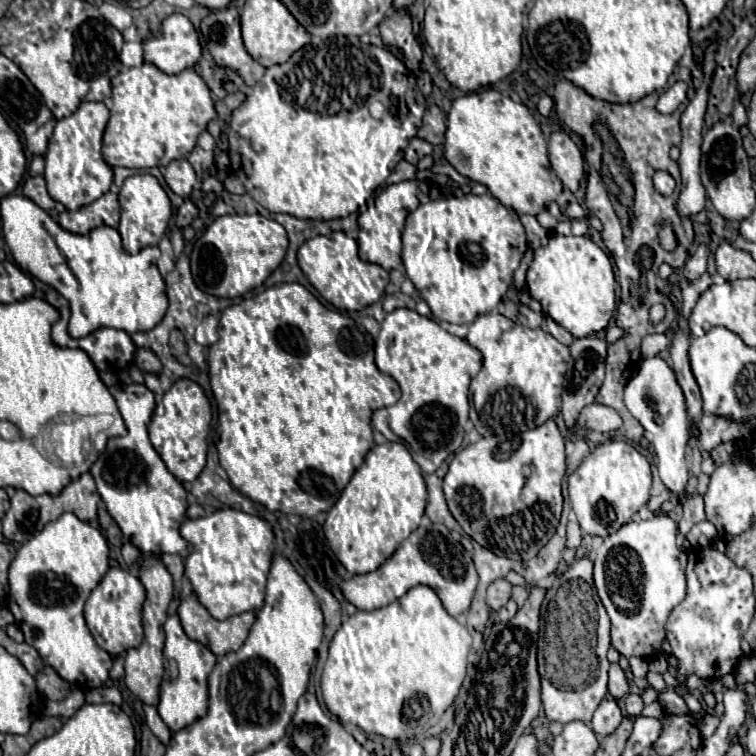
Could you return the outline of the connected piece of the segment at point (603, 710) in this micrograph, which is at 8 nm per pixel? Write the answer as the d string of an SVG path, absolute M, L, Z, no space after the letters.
M604 699L600 703L600 707L596 709L594 717L592 717L592 729L596 735L610 735L616 731L616 727L620 725L622 721L622 713L620 713L620 707L616 703L616 699Z

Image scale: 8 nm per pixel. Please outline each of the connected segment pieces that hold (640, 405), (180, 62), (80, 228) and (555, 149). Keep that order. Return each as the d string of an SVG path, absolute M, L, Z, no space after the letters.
M648 357L642 361L638 373L630 379L630 383L624 389L624 403L628 411L638 419L638 423L646 429L646 433L652 437L652 445L656 449L658 457L658 475L662 483L680 495L680 501L684 501L684 487L688 479L688 465L686 465L686 443L688 443L688 415L686 415L686 403L682 389L676 381L676 375L672 367L662 357Z
M180 13L164 19L162 35L144 41L144 51L146 61L154 63L164 73L180 73L184 69L192 69L202 55L198 31L190 19Z
M108 191L100 199L80 207L76 213L72 211L62 211L58 217L58 223L72 233L88 233L94 227L108 225L116 227L120 219L120 205L118 205L118 195Z
M558 129L552 131L548 139L548 155L550 155L552 169L556 171L564 187L574 193L584 175L584 159L578 145L570 139L568 133Z

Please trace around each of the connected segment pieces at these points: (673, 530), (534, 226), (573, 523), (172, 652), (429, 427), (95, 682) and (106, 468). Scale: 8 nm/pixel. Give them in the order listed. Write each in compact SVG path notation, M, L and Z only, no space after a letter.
M656 513L650 519L636 519L620 527L614 535L608 535L604 543L594 553L594 585L606 613L610 617L610 639L612 645L626 657L638 655L650 659L650 655L660 655L660 643L666 639L666 615L684 599L686 595L686 577L678 561L678 525L666 513Z
M521 215L520 221L524 226L526 239L532 249L538 249L540 245L548 243L548 231L542 227L536 217L531 215Z
M570 519L568 521L568 527L566 527L566 549L570 551L576 551L580 547L580 527L578 527L578 521L576 519Z
M178 615L168 617L164 623L164 679L160 685L160 703L158 713L162 721L170 727L170 731L178 731L178 727L186 727L194 723L194 719L200 719L208 711L208 687L206 679L216 663L216 655L202 643L192 641L186 637Z
M394 309L384 317L380 335L376 339L376 365L382 373L394 377L402 389L400 401L390 407L390 429L412 451L440 465L448 455L452 455L462 445L464 425L468 421L468 409L470 409L468 385L470 379L482 367L482 353L468 341L442 329L436 321L422 317L412 309Z
M64 513L58 521L48 523L36 537L32 537L28 543L20 547L8 573L10 601L14 601L20 607L22 619L18 625L26 637L26 643L32 645L40 653L42 661L54 667L62 679L70 681L80 689L102 687L112 667L112 657L96 645L84 621L84 603L90 597L92 589L106 575L106 571L108 571L108 543L102 537L102 533L92 525L80 521L74 513Z
M114 385L110 387L118 409L128 427L126 437L110 439L106 451L90 469L98 493L118 523L122 535L140 551L162 555L176 553L186 559L192 553L192 545L180 535L180 525L186 521L188 493L184 485L166 469L160 455L154 451L148 439L148 423L154 411L154 393L146 385Z

